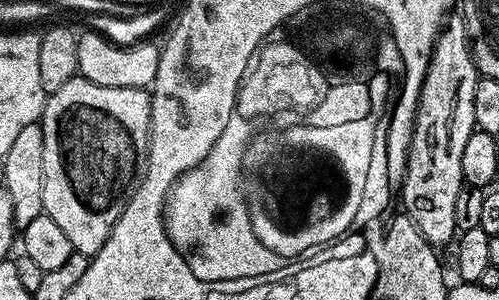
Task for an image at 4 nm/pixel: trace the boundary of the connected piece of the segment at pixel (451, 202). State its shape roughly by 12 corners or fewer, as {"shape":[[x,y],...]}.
{"shape":[[466,22],[434,42],[400,186],[441,247],[459,232],[479,72]]}

